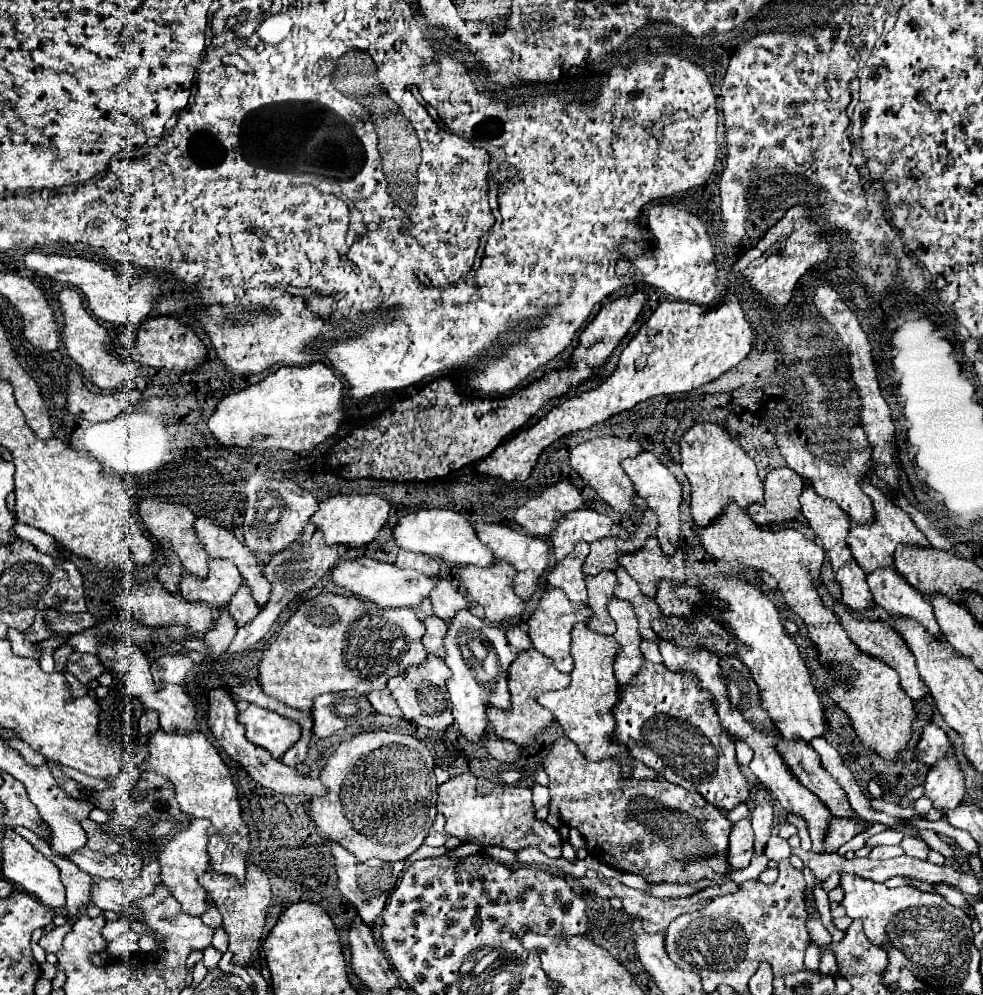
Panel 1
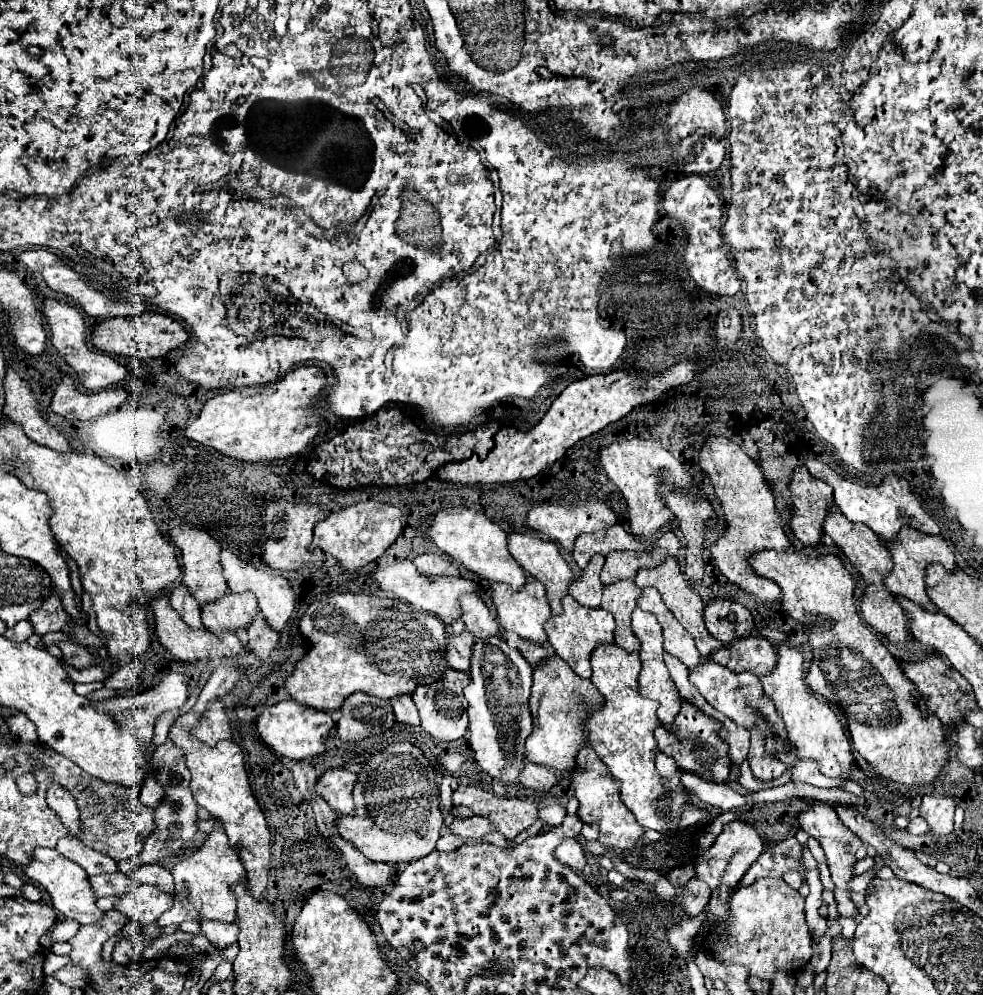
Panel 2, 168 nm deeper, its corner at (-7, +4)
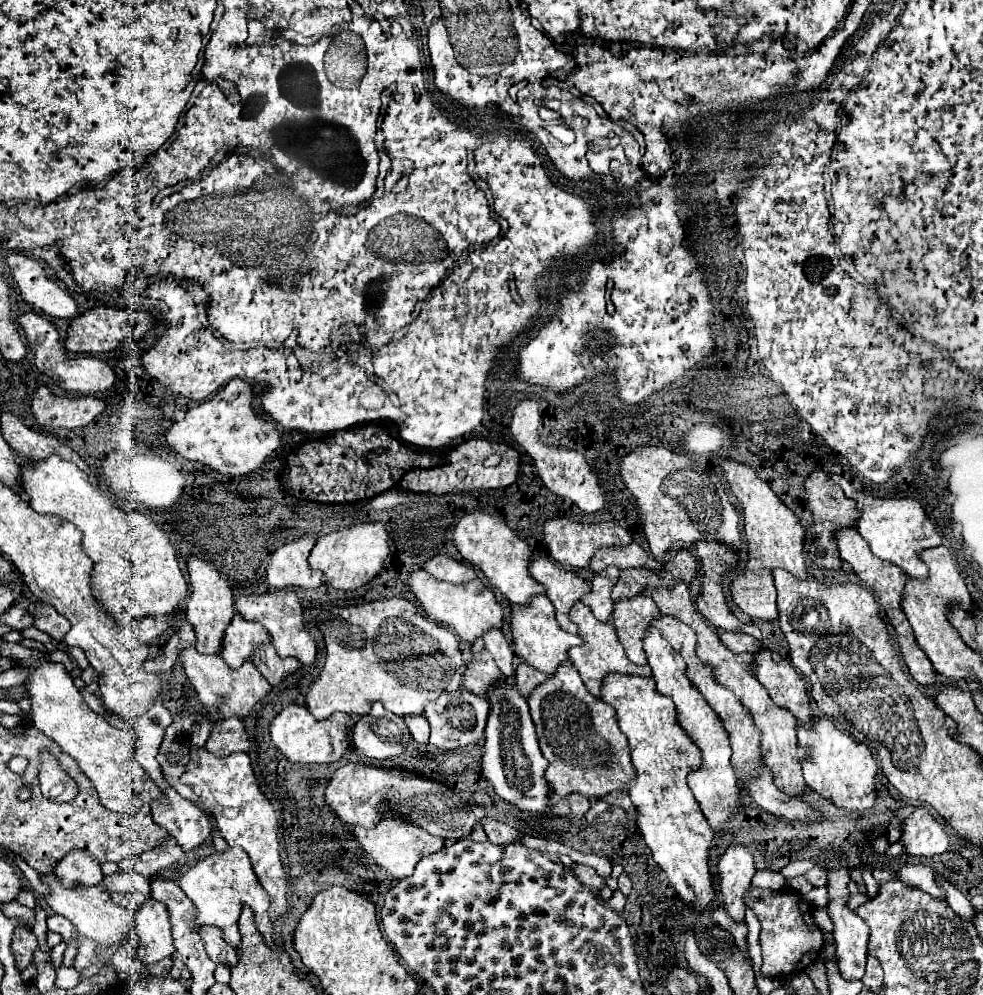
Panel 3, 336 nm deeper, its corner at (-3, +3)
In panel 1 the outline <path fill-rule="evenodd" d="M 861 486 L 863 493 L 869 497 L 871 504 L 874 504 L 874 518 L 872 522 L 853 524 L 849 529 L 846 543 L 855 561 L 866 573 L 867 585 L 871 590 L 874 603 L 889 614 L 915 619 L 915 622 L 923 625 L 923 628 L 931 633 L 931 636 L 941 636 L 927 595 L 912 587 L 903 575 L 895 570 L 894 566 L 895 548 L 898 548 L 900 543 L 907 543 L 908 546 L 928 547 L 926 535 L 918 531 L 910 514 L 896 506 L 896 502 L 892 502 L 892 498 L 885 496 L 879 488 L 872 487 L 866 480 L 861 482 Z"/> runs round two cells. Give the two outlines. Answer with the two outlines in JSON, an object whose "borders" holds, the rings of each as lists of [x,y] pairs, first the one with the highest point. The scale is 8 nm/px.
{"borders":[[[[861,482],[862,491],[869,497],[871,504],[874,504],[874,518],[872,522],[863,524],[853,524],[849,529],[846,538],[847,546],[851,550],[855,561],[863,572],[868,574],[870,571],[876,571],[880,567],[894,566],[894,552],[900,543],[907,543],[908,546],[928,547],[926,535],[918,531],[910,514],[896,506],[889,498],[879,491],[879,488],[872,487],[869,482]]],[[[895,566],[880,567],[866,574],[874,603],[889,614],[915,619],[931,636],[941,636],[926,594],[912,587]]]]}

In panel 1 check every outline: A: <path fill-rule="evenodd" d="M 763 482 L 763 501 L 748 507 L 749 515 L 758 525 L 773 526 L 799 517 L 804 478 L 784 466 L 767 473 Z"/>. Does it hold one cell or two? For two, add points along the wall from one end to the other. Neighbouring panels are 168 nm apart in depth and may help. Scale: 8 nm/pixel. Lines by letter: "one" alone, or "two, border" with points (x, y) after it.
A: one

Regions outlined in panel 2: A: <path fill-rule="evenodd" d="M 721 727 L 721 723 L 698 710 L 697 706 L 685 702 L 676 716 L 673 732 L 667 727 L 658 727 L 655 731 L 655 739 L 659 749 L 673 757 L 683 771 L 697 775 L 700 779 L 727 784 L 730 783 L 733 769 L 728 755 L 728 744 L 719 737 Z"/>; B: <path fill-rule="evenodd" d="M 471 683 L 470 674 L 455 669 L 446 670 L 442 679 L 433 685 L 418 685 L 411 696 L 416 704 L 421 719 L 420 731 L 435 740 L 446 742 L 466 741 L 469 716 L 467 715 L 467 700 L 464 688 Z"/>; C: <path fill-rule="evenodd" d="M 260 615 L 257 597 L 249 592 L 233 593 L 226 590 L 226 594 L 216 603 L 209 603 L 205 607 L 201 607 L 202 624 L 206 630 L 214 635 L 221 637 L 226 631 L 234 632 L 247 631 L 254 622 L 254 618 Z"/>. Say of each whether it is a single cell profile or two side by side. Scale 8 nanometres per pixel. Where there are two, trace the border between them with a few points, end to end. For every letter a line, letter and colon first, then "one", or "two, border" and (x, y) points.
A: one
B: one
C: one

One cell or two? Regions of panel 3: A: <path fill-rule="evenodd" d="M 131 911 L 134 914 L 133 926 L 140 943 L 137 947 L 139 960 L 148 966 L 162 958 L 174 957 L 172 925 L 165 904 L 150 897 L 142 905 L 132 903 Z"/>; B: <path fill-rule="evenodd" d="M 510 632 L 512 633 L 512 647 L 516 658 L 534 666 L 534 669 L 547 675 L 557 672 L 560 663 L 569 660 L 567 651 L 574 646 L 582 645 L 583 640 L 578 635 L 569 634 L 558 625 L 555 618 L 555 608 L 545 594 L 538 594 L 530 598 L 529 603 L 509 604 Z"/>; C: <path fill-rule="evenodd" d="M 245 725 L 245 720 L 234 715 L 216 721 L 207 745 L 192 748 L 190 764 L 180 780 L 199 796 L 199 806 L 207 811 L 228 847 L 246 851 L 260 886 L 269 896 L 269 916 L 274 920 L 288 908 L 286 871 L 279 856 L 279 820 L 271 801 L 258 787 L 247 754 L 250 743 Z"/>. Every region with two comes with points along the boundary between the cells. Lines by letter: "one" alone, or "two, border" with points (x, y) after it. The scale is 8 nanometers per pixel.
A: one
B: one
C: two, border (204, 748), (218, 756), (227, 756), (233, 751), (239, 750), (246, 752)

